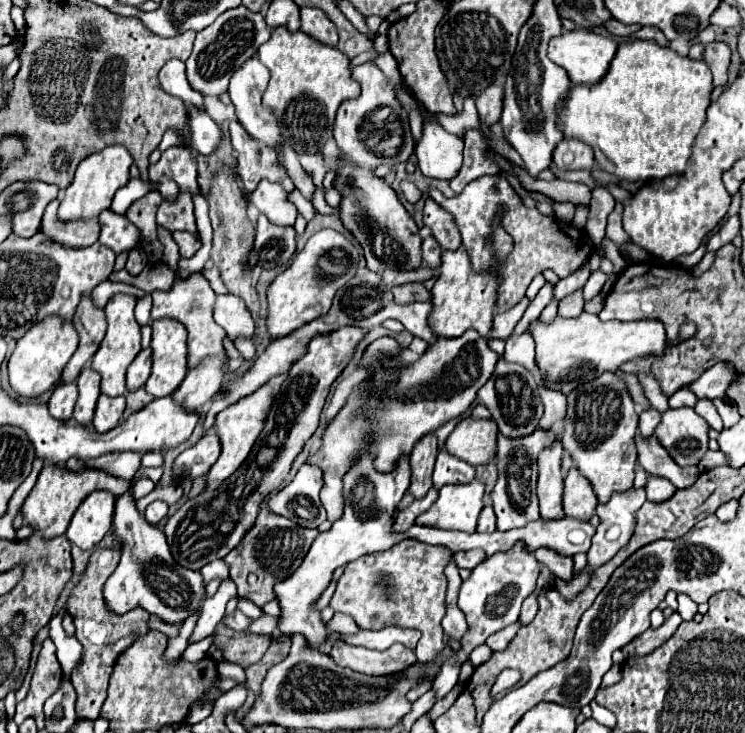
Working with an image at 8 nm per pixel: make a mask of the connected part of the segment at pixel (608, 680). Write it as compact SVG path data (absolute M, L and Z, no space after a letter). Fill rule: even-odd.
M614 664L611 669L609 669L609 671L603 676L600 689L604 689L620 681L619 669L622 669L621 665L616 664Z

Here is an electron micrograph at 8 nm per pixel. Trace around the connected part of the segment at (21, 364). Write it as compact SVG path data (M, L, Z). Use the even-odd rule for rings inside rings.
M47 317L39 323L35 323L19 341L17 347L9 359L9 383L13 391L21 397L33 399L43 395L45 391L51 391L59 379L63 367L69 363L69 359L77 351L77 331L73 329L71 323L59 319L59 317Z

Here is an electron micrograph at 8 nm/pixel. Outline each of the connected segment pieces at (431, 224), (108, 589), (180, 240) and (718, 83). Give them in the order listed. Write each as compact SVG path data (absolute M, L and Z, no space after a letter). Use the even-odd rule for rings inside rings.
M431 197L425 201L423 223L433 231L435 239L441 243L443 249L457 249L461 245L461 233L457 229L453 215L449 215L449 211L445 211Z
M125 491L115 501L113 515L113 535L121 539L121 561L115 573L105 583L105 603L111 611L123 615L135 607L145 607L149 613L159 615L169 623L183 623L191 613L195 613L205 597L205 587L199 571L189 571L181 567L167 545L165 533L159 527L149 525L137 509L133 491Z
M175 231L173 239L179 247L179 253L182 258L191 258L200 249L201 239L197 238L187 231Z
M707 43L693 45L689 51L689 59L705 61L713 73L713 87L723 87L727 83L727 67L729 67L729 47L725 43Z

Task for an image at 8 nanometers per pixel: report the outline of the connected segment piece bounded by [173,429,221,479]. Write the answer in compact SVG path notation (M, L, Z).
M213 429L205 431L205 435L189 449L185 449L175 461L173 461L173 473L177 477L189 477L189 479L197 479L201 475L205 475L211 465L217 461L221 451L219 445L219 437Z

